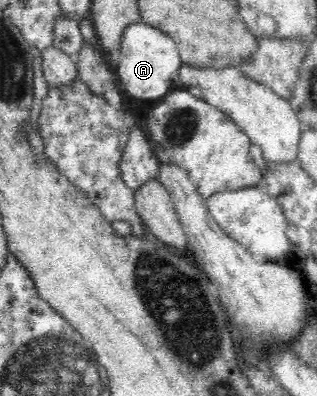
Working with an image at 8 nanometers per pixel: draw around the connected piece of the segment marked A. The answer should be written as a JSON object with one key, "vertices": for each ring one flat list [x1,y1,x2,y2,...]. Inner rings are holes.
{"vertices":[[142,21,128,25,116,58,117,75,128,95,142,97,142,99,164,97,172,90,174,77,184,64,176,42,164,32]]}

